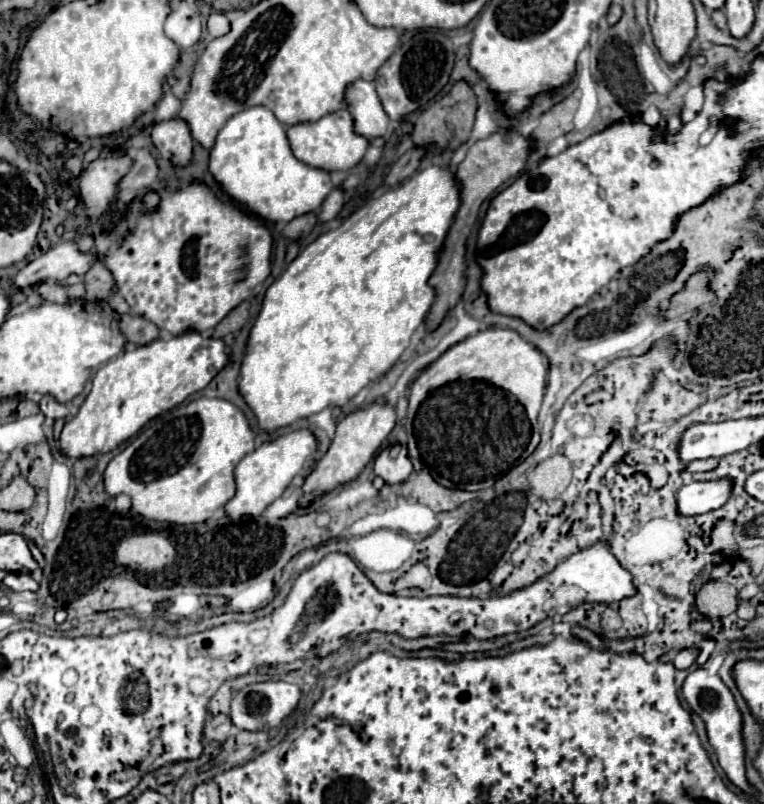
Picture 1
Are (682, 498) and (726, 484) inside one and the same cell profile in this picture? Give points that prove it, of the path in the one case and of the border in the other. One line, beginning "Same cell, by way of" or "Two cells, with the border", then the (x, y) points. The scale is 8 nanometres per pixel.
Same cell, by way of (709, 495)

